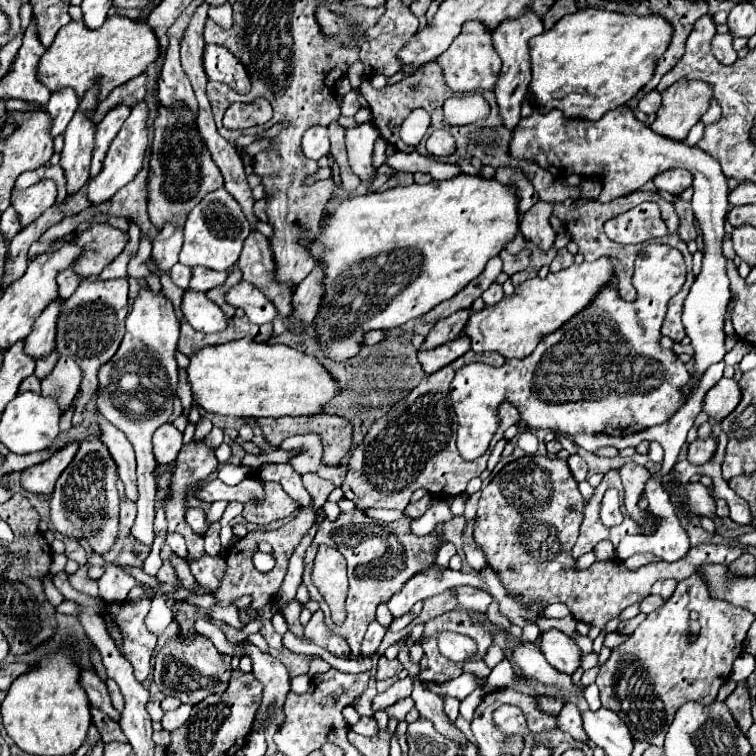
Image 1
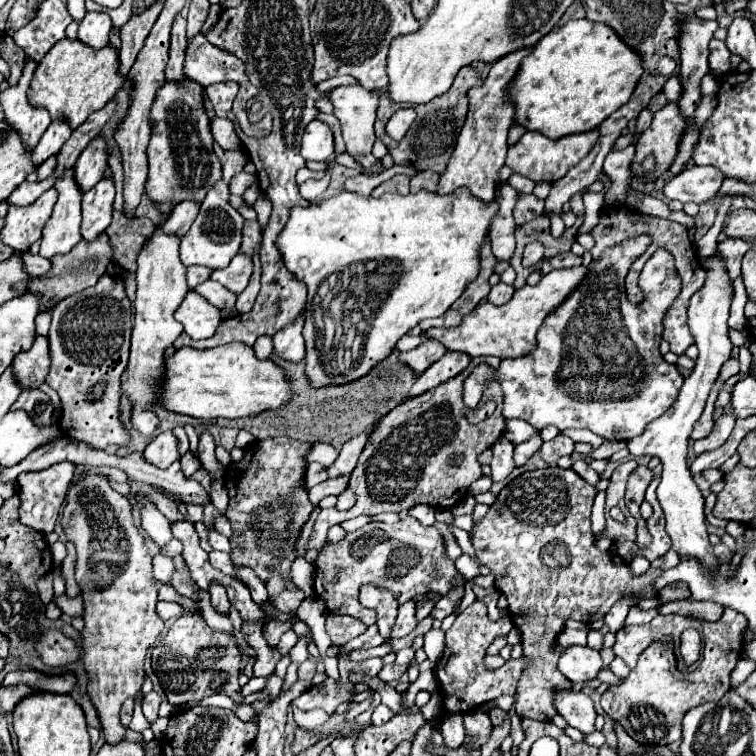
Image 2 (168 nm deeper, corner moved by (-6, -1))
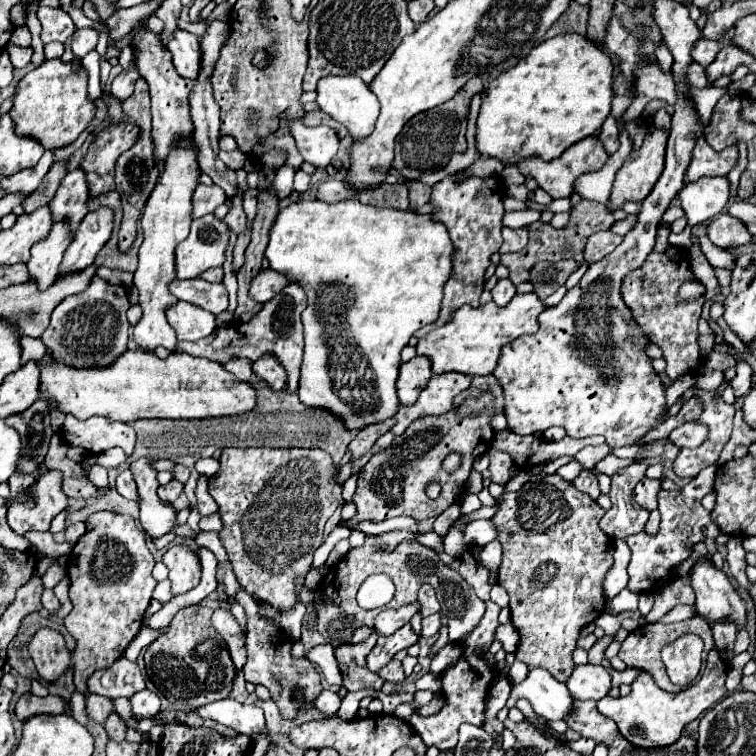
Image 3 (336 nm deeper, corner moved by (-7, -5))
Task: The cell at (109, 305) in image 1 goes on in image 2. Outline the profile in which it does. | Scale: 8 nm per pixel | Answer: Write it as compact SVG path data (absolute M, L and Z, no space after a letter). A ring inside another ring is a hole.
M102 275L90 289L62 299L52 311L52 325L48 333L50 343L50 371L46 383L56 389L62 401L60 431L64 437L82 441L92 449L106 449L110 445L128 447L130 431L120 421L120 377L128 365L132 331L132 305L124 293L124 281L112 275ZM106 379L106 391L98 403L86 403L82 395L94 383Z

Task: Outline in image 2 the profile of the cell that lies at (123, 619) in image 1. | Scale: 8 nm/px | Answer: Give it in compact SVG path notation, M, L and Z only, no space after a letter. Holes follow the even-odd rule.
M88 475L78 485L72 485L66 501L68 505L62 513L60 523L68 541L72 541L76 547L76 581L82 589L82 597L88 597L88 601L84 601L84 631L80 633L80 643L70 641L54 647L38 647L38 653L42 655L42 661L48 667L66 667L74 661L84 663L84 671L88 675L86 693L90 695L92 705L98 713L106 743L118 745L126 737L126 729L120 725L118 719L120 707L128 697L134 697L140 691L144 683L144 657L148 649L154 647L158 635L164 629L164 621L156 615L154 609L158 585L154 583L152 575L152 555L148 553L144 537L132 521L132 505L124 495L116 493L108 485L108 479L104 475Z

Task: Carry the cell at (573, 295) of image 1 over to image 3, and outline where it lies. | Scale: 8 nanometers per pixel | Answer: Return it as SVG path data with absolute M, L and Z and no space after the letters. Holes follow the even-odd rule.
M533 291L517 293L505 307L499 307L493 301L479 307L463 305L445 327L439 327L419 339L417 355L427 355L431 359L433 373L459 371L467 375L487 375L495 369L501 349L507 343L539 329L537 317L543 309L543 301Z

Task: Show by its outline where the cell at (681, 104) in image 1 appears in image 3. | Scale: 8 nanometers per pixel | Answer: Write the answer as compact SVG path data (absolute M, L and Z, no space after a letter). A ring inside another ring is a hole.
M649 129L643 145L625 159L615 175L611 191L613 207L621 207L623 201L643 201L651 193L655 181L663 173L667 135L669 131Z

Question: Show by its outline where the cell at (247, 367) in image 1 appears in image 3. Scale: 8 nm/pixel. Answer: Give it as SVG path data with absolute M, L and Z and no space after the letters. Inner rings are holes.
M141 349L125 351L113 365L105 369L73 369L65 363L53 361L49 355L39 361L41 369L41 397L45 401L57 401L59 409L73 413L77 419L89 419L93 415L103 415L113 421L135 421L135 419L211 419L211 417L231 417L241 415L257 407L257 389L251 383L235 379L219 361L205 357L193 357L189 353L171 353L167 359L159 359L155 353Z

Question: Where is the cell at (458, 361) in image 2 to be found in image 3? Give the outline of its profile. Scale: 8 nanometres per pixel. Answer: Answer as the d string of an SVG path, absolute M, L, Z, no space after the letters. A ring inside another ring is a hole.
M455 371L447 375L433 375L427 383L427 387L421 391L419 399L411 407L399 405L397 413L393 415L395 425L391 427L391 433L403 435L403 431L409 427L409 423L417 417L425 415L441 415L447 413L453 407L453 397L467 389L471 383L469 375L455 375Z

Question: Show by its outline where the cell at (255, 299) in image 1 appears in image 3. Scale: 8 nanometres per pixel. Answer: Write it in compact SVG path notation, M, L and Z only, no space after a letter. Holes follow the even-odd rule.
M175 279L171 283L171 293L181 301L193 303L219 315L227 309L227 289L223 283L205 283L201 279Z

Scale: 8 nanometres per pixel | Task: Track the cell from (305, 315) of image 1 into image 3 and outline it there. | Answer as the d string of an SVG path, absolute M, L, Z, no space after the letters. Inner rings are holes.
M263 355L253 363L253 371L265 379L273 389L283 389L287 383L287 371L283 371L283 365L275 359L275 355Z

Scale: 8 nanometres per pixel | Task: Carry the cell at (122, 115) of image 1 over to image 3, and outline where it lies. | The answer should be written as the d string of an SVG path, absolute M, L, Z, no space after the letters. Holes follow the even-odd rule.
M73 169L65 175L61 181L53 201L51 201L51 211L53 211L53 221L59 221L67 217L71 221L73 233L79 227L79 221L89 213L89 191L87 191L87 175L83 171Z

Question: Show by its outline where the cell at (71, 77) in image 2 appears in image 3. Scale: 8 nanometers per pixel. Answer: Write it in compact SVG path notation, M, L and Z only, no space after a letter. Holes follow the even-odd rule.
M45 59L43 65L29 71L17 85L11 117L15 121L19 135L35 137L45 149L57 149L73 143L79 133L93 121L95 103L87 93L87 69L79 65L75 71L73 61L65 63L63 59Z

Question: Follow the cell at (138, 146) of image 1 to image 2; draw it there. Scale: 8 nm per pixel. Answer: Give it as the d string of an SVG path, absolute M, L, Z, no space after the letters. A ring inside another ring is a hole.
M102 179L82 197L82 239L94 241L98 239L112 221L112 203L114 203L114 181Z

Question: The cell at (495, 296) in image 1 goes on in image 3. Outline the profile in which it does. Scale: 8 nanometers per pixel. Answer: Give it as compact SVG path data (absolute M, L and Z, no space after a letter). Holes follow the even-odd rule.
M501 279L501 281L493 287L491 295L493 295L493 301L495 301L497 305L505 305L505 303L511 301L511 297L515 295L515 285L513 285L509 279Z

